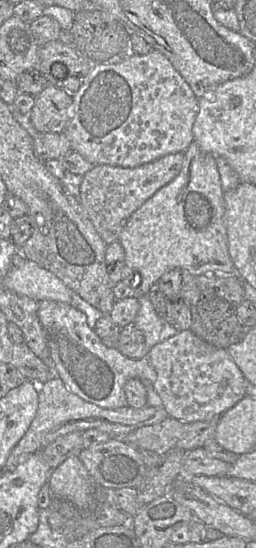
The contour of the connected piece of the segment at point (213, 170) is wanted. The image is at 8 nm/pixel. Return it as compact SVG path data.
M194 141L184 155L180 173L130 216L118 239L125 251L125 268L121 280L131 287L139 288L142 295L147 295L152 285L165 272L174 268L185 269L194 276L209 273L236 274L229 255L224 223L224 192L215 158L212 154L203 152Z

